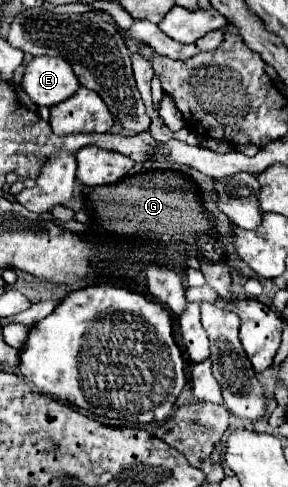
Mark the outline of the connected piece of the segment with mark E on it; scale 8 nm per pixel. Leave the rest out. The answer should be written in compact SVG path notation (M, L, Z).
M40 56L26 66L22 88L36 106L54 106L72 96L80 84L66 60Z

